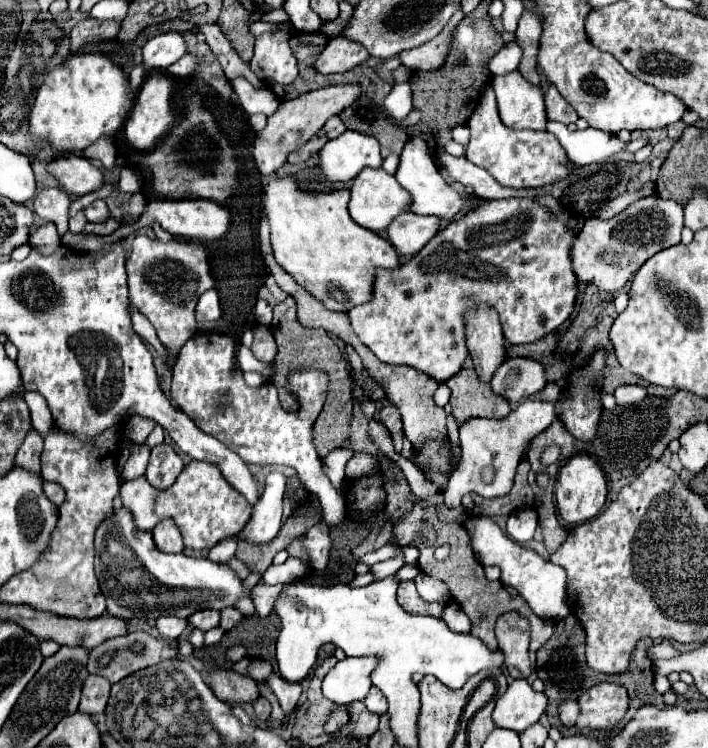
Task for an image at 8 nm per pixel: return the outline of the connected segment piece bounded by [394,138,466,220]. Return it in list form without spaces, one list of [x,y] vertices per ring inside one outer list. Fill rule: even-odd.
[[[410,138],[406,142],[406,146],[400,152],[400,164],[396,170],[396,180],[402,188],[406,188],[406,192],[410,192],[412,196],[412,204],[410,204],[410,212],[414,214],[430,214],[430,216],[438,216],[442,220],[450,220],[454,218],[462,206],[466,204],[466,200],[462,198],[462,194],[458,194],[456,190],[452,190],[444,178],[440,176],[438,168],[432,162],[432,156],[428,152],[428,146],[422,138]]]

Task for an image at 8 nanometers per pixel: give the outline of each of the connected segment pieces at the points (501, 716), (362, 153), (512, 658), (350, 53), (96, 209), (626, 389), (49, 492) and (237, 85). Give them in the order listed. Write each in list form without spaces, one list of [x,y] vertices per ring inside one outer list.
[[[514,680],[506,694],[498,698],[492,718],[498,728],[524,732],[528,726],[540,722],[546,708],[548,700],[544,694],[534,692],[526,680]]]
[[[346,130],[334,140],[328,140],[320,150],[320,166],[330,182],[352,180],[364,166],[380,168],[380,144],[374,136]]]
[[[506,612],[496,620],[498,646],[506,656],[506,668],[512,678],[528,678],[532,664],[528,658],[530,624],[518,612]]]
[[[334,38],[328,40],[326,48],[316,60],[316,70],[324,74],[336,74],[336,72],[348,72],[354,66],[362,64],[368,60],[368,52],[362,44],[350,42],[346,38]]]
[[[96,200],[88,208],[84,208],[84,212],[86,212],[88,222],[96,222],[96,224],[98,222],[106,222],[106,218],[110,216],[110,210],[108,210],[108,206],[106,206],[104,200]]]
[[[622,386],[614,392],[614,398],[616,398],[618,406],[628,406],[628,404],[636,404],[636,402],[644,400],[646,390],[640,386]]]
[[[44,482],[44,494],[46,494],[46,498],[50,498],[56,506],[60,506],[62,502],[64,502],[64,490],[62,490],[62,486],[58,484],[58,482]]]
[[[242,76],[234,78],[230,84],[232,84],[232,90],[236,92],[236,96],[240,100],[240,106],[246,110],[246,114],[262,112],[266,116],[272,116],[276,112],[280,100],[274,96],[272,90],[256,88]]]

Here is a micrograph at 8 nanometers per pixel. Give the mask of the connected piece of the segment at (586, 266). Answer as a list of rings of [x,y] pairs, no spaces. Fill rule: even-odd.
[[[650,196],[634,202],[608,220],[588,218],[572,248],[572,262],[578,280],[596,284],[606,292],[618,292],[648,258],[664,248],[680,244],[680,232],[684,228],[682,212],[684,208],[674,200]]]

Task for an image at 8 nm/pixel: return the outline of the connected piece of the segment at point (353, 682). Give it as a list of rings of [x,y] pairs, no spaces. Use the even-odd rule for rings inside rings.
[[[344,658],[338,662],[322,682],[322,694],[336,704],[350,704],[364,700],[372,680],[370,674],[378,666],[374,658]]]

